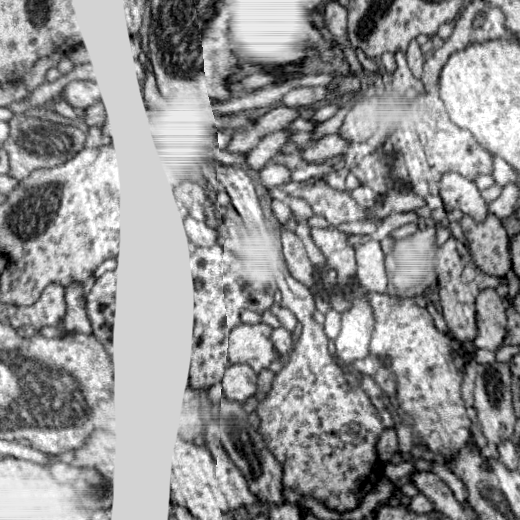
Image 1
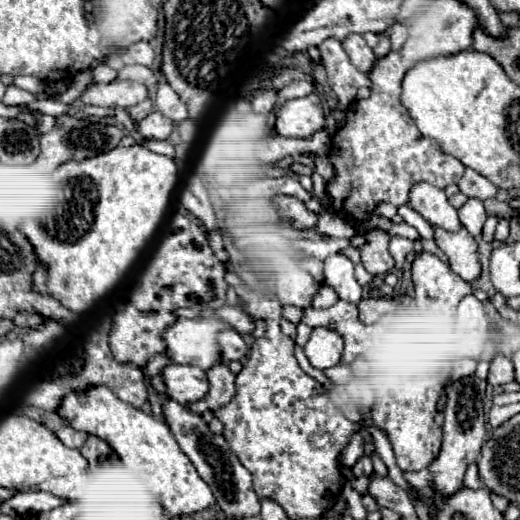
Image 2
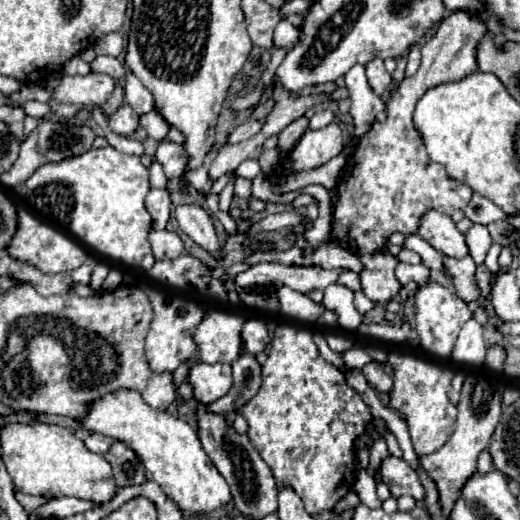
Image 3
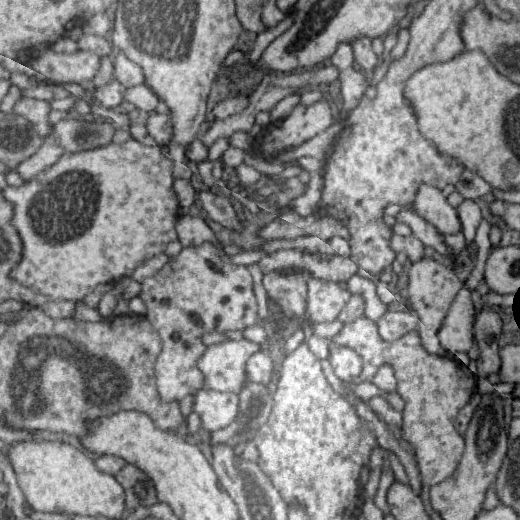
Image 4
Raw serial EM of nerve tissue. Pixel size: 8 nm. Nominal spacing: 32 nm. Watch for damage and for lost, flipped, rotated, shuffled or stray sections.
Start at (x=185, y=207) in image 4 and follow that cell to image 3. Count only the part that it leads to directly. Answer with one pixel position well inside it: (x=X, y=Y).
(x=158, y=201)

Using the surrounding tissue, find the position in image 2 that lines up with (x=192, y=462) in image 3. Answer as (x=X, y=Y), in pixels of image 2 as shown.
(x=169, y=460)

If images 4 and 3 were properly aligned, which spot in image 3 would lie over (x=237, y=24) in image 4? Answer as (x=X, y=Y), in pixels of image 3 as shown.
(x=250, y=42)

